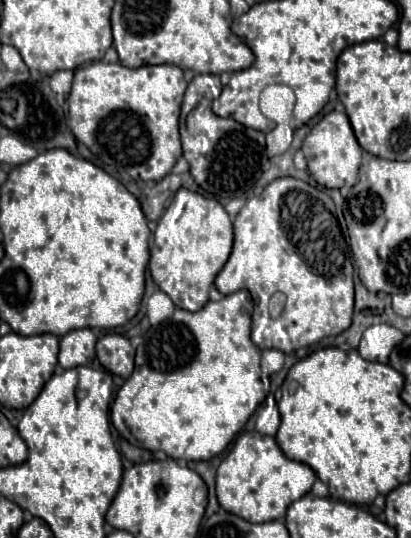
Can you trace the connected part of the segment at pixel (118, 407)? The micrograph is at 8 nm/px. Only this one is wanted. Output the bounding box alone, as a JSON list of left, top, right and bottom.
[111,289,274,461]

